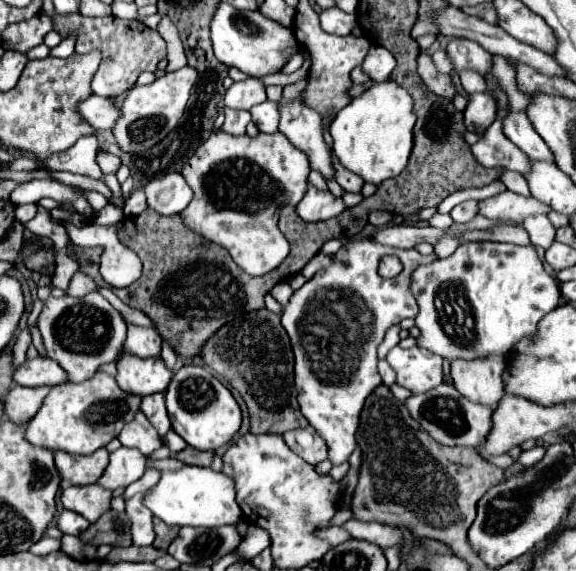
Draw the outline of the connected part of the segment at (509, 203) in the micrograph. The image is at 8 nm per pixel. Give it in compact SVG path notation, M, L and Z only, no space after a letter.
M504 191L496 197L480 201L480 215L488 219L512 219L516 223L522 223L528 215L534 213L548 213L550 207L540 205L534 197L522 197L512 191Z

